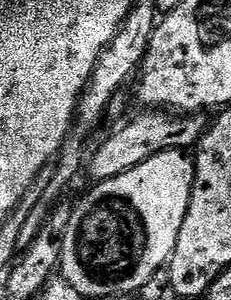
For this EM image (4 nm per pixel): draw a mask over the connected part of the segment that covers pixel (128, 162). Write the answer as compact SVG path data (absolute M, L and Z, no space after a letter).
M144 109L139 113L141 115L137 119L130 120L125 127L118 128L109 139L102 140L100 148L93 153L92 160L90 155L86 163L86 175L88 171L92 181L101 183L118 177L118 173L126 173L134 169L134 165L142 165L142 161L163 151L195 148L209 124L209 120L200 113L176 114L168 109Z

